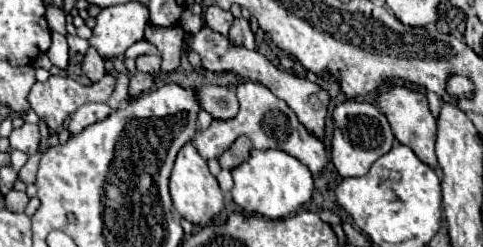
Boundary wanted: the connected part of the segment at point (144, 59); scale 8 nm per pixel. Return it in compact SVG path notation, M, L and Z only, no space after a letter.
M148 54L138 56L138 58L136 58L136 68L138 68L138 72L154 74L154 72L160 70L160 58L158 58L158 56L148 56Z

